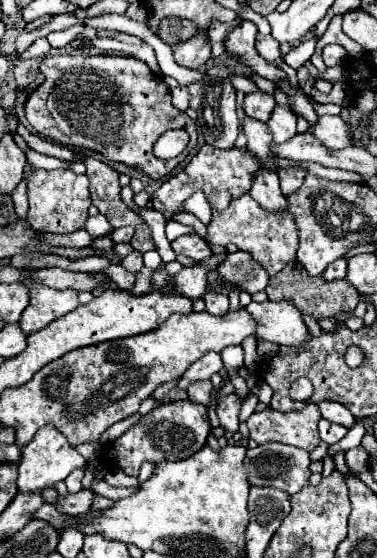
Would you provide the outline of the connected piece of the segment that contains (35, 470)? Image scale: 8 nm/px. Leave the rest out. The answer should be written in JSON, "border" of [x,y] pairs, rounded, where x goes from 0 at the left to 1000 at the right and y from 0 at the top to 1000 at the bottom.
{"border":[[[119,762],[93,776],[82,794],[61,801],[45,876],[50,884],[109,884],[125,873],[146,873],[151,866],[172,862],[172,855],[204,837],[225,837],[225,823],[183,797],[183,790],[141,762]]]}

